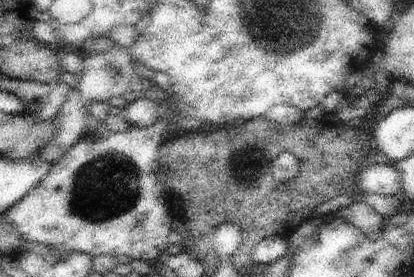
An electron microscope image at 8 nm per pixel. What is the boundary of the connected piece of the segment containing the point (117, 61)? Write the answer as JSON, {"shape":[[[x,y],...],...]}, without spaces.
{"shape":[[[114,45],[106,51],[92,52],[84,59],[80,79],[80,93],[85,101],[110,104],[112,97],[130,91],[134,77],[133,59],[124,46]]]}

